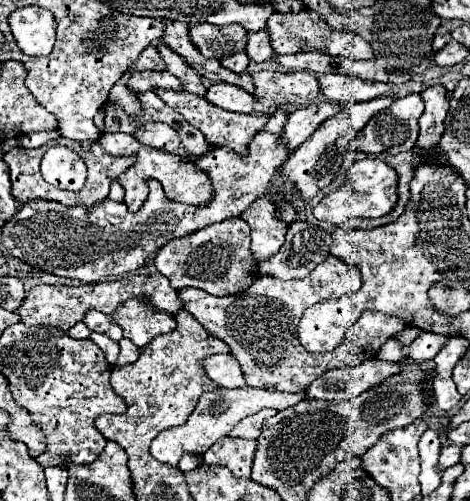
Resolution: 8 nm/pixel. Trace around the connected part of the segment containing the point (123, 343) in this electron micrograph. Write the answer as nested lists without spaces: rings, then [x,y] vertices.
[[[120,339],[120,357],[118,357],[116,363],[122,363],[122,365],[124,363],[134,363],[138,355],[140,355],[140,349],[132,341]]]

